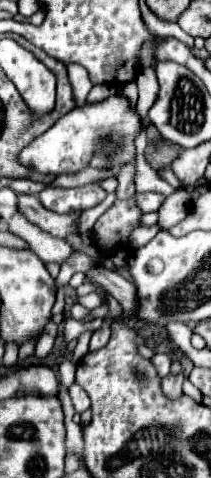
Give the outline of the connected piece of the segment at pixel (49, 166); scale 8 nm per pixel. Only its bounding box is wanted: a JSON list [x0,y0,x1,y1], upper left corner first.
[20,96,140,174]

